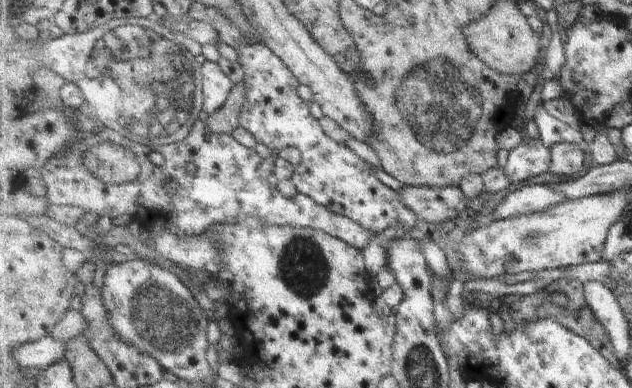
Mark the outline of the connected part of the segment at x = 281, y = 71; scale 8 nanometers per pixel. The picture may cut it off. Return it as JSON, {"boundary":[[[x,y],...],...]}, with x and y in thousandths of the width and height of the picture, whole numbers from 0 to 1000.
{"boundary":[[[418,111],[370,121],[380,144],[394,224],[391,263],[381,286],[381,327],[392,335],[408,369],[438,389],[468,379],[476,399],[475,428],[460,461],[475,500],[491,505],[524,546],[552,559],[589,601],[604,601],[617,585],[630,613],[655,590],[663,554],[623,487],[608,477],[585,420],[570,410],[541,366],[522,358],[506,312],[491,291],[491,265],[472,240],[476,209],[464,183]]]}

